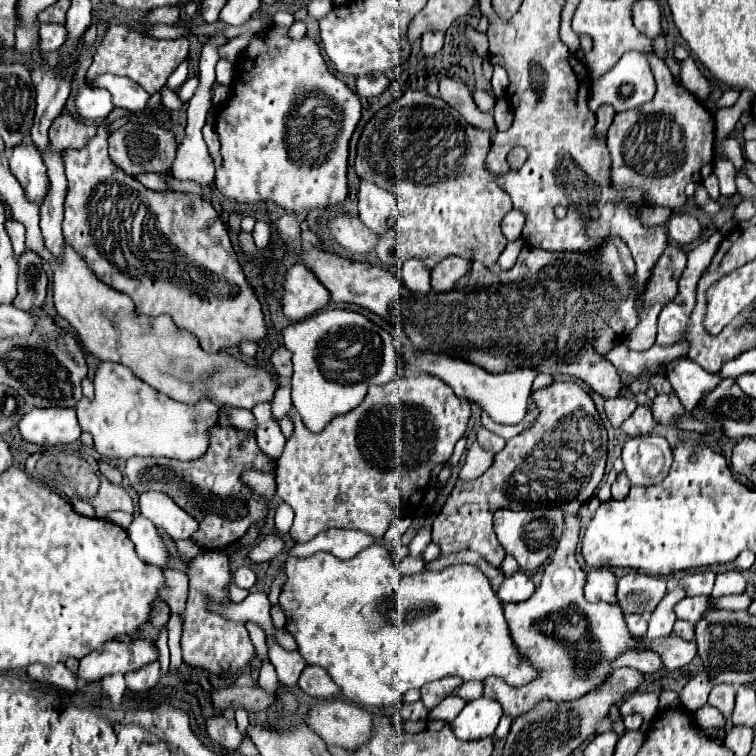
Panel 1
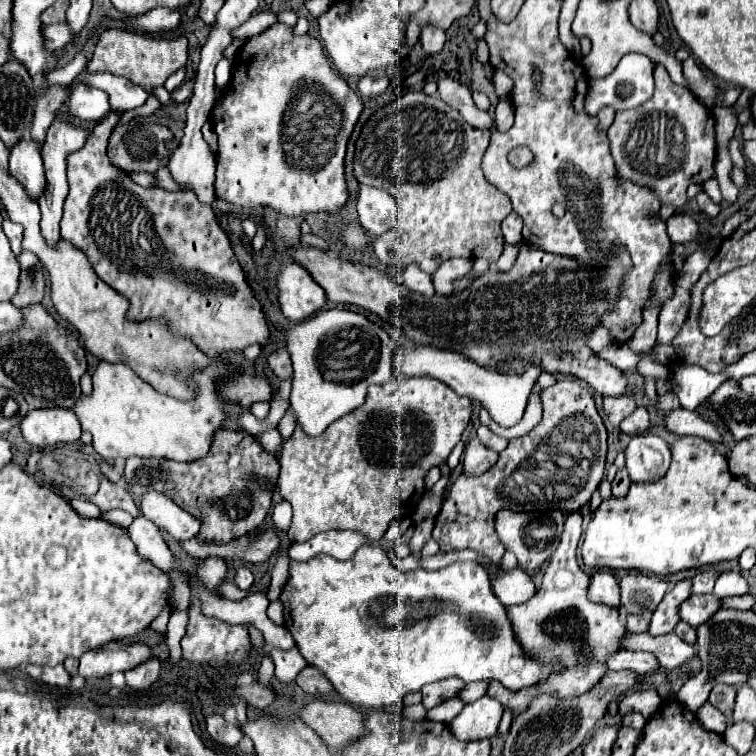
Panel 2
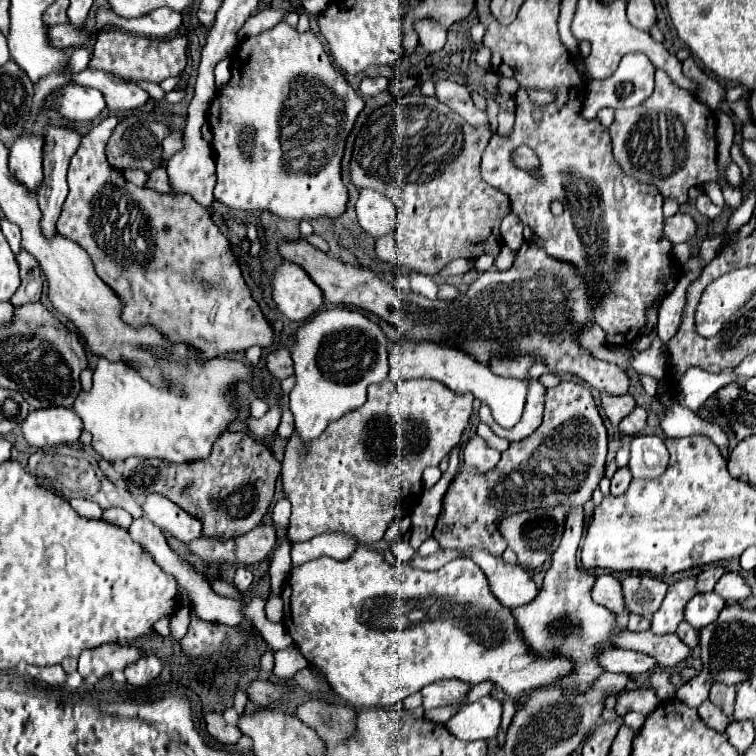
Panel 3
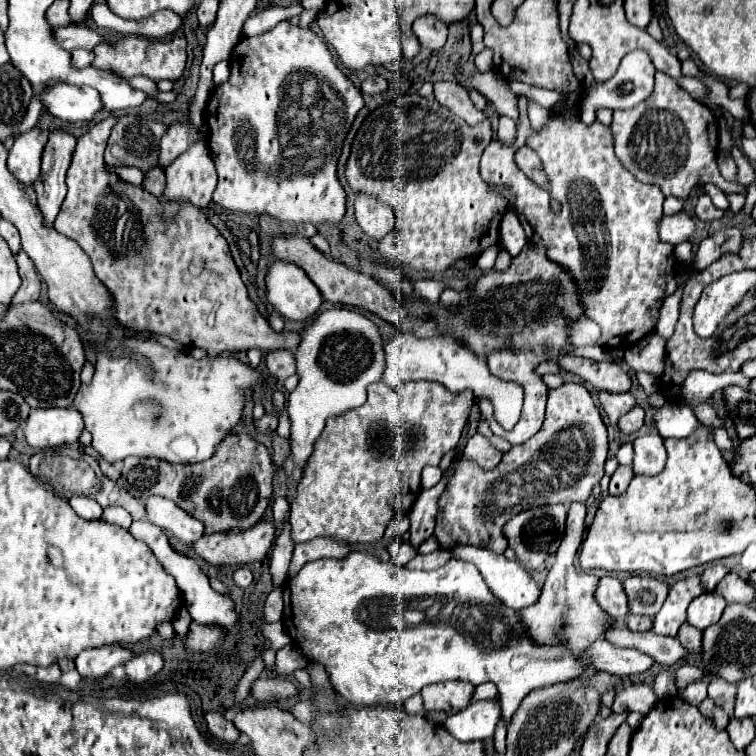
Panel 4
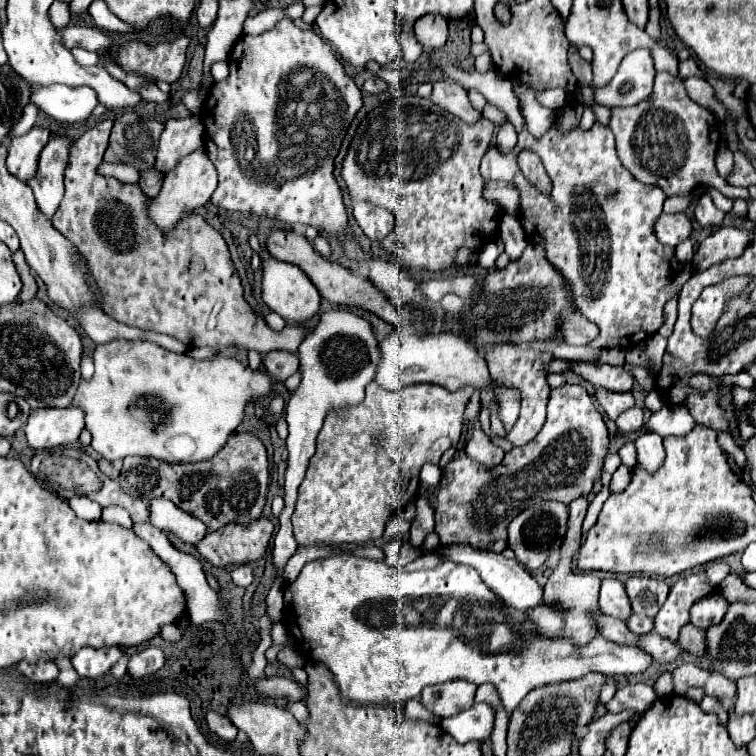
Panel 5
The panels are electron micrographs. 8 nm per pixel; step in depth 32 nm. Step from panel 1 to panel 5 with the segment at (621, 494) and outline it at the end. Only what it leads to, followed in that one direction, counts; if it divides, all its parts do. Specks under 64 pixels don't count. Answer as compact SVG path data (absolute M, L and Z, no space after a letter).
M621 464L612 476L609 489L610 493L618 493L624 491L630 482L632 469L624 464Z

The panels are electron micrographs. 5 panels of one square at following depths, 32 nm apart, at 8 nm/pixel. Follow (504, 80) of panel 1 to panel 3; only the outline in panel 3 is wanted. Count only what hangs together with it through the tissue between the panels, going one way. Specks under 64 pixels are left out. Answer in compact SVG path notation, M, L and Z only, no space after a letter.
M500 74L499 76L500 78L499 78L498 88L500 92L508 96L513 96L520 88L517 81L514 78L508 78L508 77L502 76L502 74Z

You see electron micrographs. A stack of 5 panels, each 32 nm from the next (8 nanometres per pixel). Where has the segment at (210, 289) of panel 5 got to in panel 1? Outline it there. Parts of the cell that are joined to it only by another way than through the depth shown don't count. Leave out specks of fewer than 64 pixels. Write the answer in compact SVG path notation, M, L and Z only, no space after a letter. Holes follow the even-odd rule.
M114 108L103 124L98 126L96 136L80 150L64 154L68 194L64 202L62 234L64 240L80 252L92 272L110 288L124 292L132 298L134 310L140 316L168 314L174 324L196 336L200 348L206 352L220 352L240 346L242 342L260 342L266 338L266 324L262 318L260 302L246 282L242 266L238 268L238 256L232 250L228 232L218 218L210 202L204 202L198 194L190 192L154 192L144 188L132 176L126 176L108 156L108 126L129 114L129 110ZM218 282L228 286L226 296L216 296Z

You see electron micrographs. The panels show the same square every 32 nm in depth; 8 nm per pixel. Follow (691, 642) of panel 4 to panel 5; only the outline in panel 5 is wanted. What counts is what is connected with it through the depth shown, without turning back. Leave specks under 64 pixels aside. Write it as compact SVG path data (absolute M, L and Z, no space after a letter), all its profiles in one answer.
M686 624L680 632L680 648L684 648L686 652L694 654L694 656L706 656L706 644L704 644L704 630Z

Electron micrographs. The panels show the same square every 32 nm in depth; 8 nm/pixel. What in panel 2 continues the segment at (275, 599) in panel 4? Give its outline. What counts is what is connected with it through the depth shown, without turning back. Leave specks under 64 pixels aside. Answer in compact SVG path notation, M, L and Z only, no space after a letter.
M280 600L270 602L267 609L268 617L277 625L284 625L283 605Z

